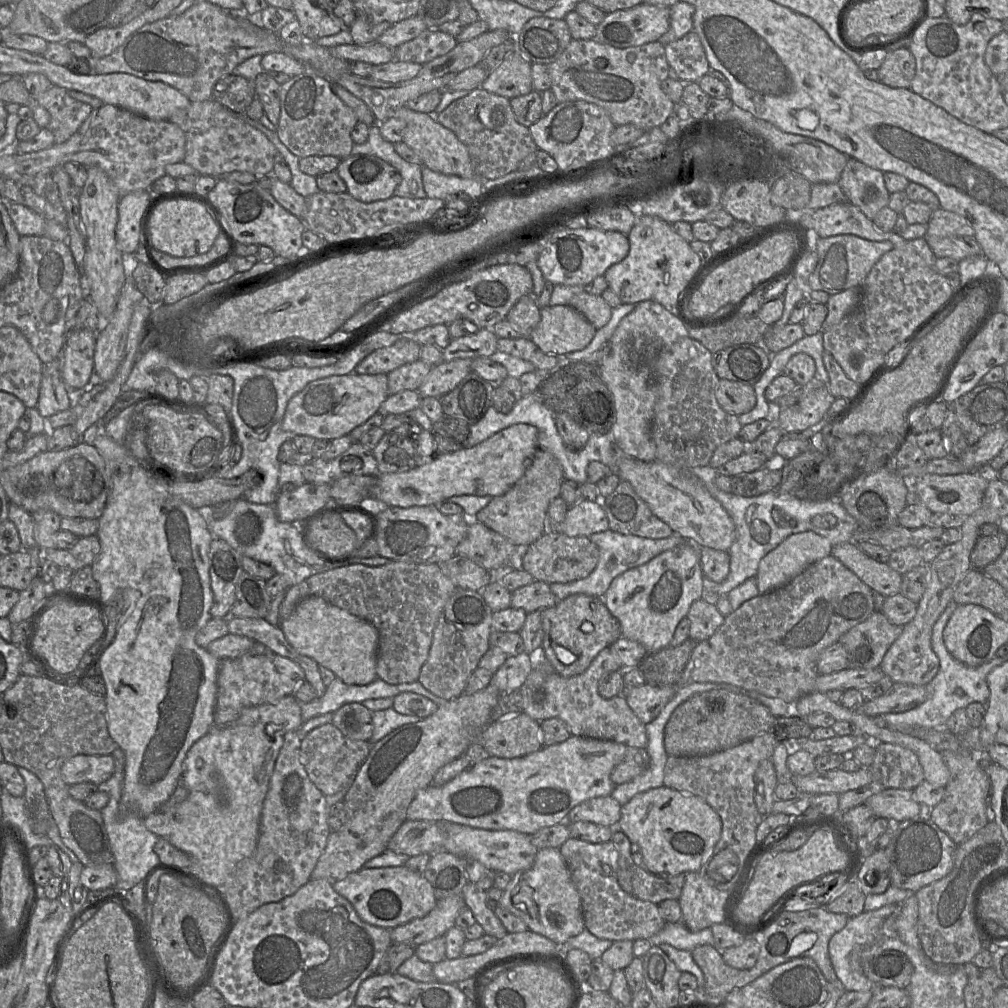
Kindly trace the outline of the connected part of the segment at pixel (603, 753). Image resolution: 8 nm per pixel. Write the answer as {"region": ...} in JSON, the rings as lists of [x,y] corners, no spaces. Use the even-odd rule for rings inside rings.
{"region":[[[571,735],[567,740],[561,743],[542,746],[535,752],[517,758],[500,758],[490,755],[488,758],[482,761],[472,763],[466,770],[442,786],[433,786],[431,784],[428,787],[419,790],[407,809],[406,818],[410,821],[450,821],[471,826],[473,828],[485,830],[515,830],[520,833],[531,835],[543,827],[552,826],[566,821],[569,811],[579,803],[591,798],[611,795],[614,787],[616,786],[611,780],[611,772],[623,760],[626,751],[627,746],[622,743]]]}

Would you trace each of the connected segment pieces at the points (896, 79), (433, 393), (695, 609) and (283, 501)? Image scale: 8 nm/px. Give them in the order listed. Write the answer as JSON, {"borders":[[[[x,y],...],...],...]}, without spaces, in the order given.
{"borders":[[[[908,48],[889,50],[878,71],[879,82],[890,88],[910,89],[916,60]]],[[[459,358],[432,367],[418,388],[421,397],[440,398],[453,390],[472,370],[472,359]]],[[[703,598],[691,604],[686,617],[690,621],[689,638],[695,642],[711,637],[725,619],[714,603],[709,603]]],[[[304,483],[293,491],[281,491],[274,504],[279,521],[301,524],[308,514],[328,505],[340,504],[332,500],[330,485]]]]}

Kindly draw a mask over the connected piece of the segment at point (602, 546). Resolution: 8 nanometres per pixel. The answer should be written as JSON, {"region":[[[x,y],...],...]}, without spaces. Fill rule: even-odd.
{"region":[[[610,529],[604,532],[592,534],[588,538],[599,549],[599,561],[595,569],[583,579],[575,582],[550,584],[550,589],[556,596],[558,601],[576,594],[603,598],[612,581],[617,576],[629,569],[641,566],[649,562],[651,559],[667,550],[674,549],[687,542],[686,539],[675,533],[667,538],[650,539],[635,535],[620,534]]]}

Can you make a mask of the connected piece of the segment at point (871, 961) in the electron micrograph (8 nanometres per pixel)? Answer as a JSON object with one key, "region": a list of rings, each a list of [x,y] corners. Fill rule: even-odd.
{"region":[[[885,950],[862,960],[864,974],[876,987],[907,989],[914,967],[909,958],[896,950]]]}

